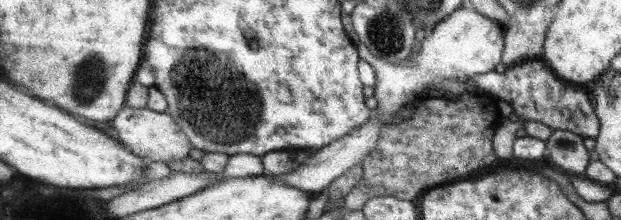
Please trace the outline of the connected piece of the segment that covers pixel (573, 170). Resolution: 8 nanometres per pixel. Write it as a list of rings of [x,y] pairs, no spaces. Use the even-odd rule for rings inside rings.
[[[552,130],[546,141],[544,158],[551,161],[555,167],[561,168],[567,175],[585,177],[589,162],[589,150],[583,144],[584,137],[565,130]]]

